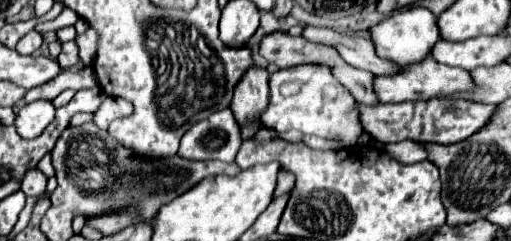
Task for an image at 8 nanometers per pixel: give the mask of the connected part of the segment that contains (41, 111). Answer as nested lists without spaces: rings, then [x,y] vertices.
[[[38,100],[26,104],[18,114],[16,114],[16,130],[22,138],[32,140],[44,132],[44,128],[54,120],[54,106],[48,100]]]

